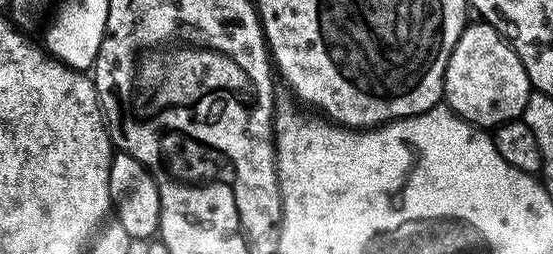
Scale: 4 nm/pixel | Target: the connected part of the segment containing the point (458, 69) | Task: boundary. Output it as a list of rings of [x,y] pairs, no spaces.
[[[470,21],[459,36],[445,69],[444,105],[473,126],[496,128],[522,117],[531,93],[523,60],[489,22]]]

